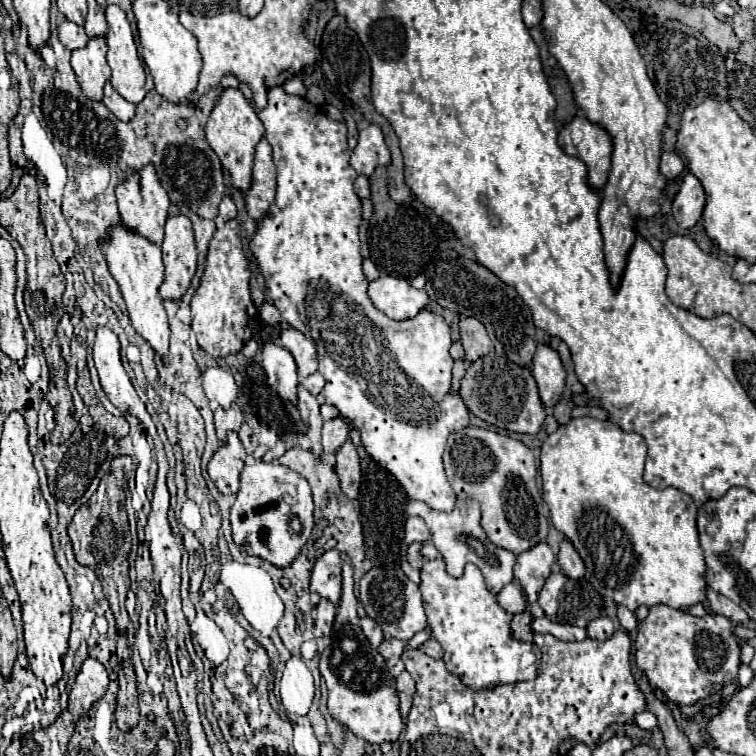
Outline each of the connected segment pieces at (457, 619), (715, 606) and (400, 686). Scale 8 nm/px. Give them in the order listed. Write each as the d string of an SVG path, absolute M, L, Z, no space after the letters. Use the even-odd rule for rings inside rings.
M423 556L419 588L431 638L441 644L447 670L463 684L473 690L483 690L509 682L533 680L539 674L539 646L513 638L513 614L499 606L497 594L487 590L485 578L475 564L467 564L463 576L453 578L447 574L443 558L429 560Z
M707 588L707 602L709 602L709 608L717 614L723 614L727 616L731 622L737 622L737 624L745 624L749 620L747 612L743 612L743 608L739 608L733 600L725 598L723 594Z
M403 672L403 674L397 678L397 696L399 696L399 700L401 700L399 710L401 710L401 718L403 718L403 720L405 720L407 714L409 714L413 694L415 694L415 682L413 682L413 678L409 676L409 672Z

